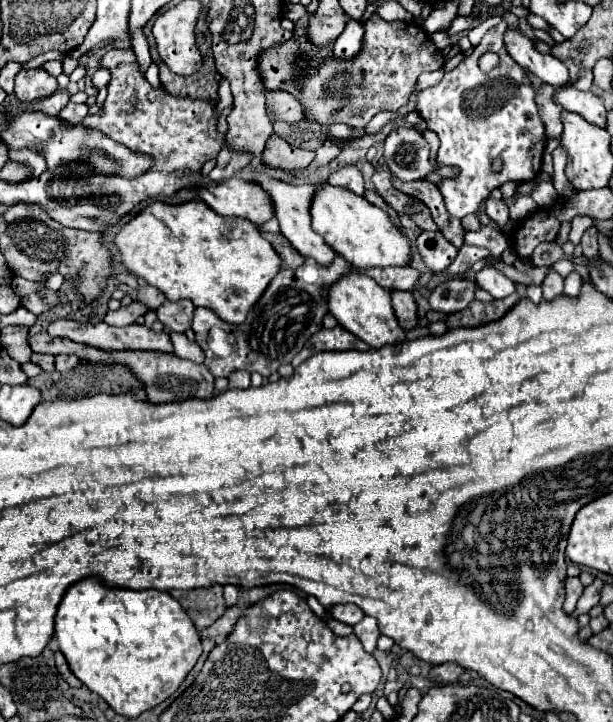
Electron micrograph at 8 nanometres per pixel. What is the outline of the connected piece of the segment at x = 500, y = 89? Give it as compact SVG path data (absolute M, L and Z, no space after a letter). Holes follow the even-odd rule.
M505 21L491 27L471 57L463 59L453 71L445 73L435 87L421 91L417 99L419 115L441 139L437 155L439 165L457 165L461 169L457 179L439 183L439 191L447 201L447 211L459 219L475 213L481 201L485 201L495 187L501 187L505 181L533 181L541 169L541 155L547 141L545 127L537 115L533 99L535 89L531 81L509 57L503 45L505 29ZM485 51L499 55L499 65L489 73L479 69L479 57ZM493 157L503 159L501 173L493 173L489 169Z

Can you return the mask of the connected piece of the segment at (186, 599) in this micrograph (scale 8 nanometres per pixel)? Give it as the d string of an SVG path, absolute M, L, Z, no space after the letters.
M211 587L205 591L169 591L169 593L183 605L183 609L193 619L199 631L211 627L227 609L223 601L223 587Z

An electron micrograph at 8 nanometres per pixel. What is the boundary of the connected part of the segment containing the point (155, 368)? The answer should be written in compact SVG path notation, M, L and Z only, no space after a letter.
M27 335L27 343L35 353L49 353L49 355L59 355L59 353L69 355L71 353L71 355L89 359L93 363L123 363L145 383L147 401L153 401L153 403L171 403L171 401L213 397L215 375L205 365L197 365L197 363L181 359L173 353L157 353L157 351L117 351L117 353L113 353L113 351L103 351L97 347L79 345L79 343L65 341L65 339L53 339L49 335Z

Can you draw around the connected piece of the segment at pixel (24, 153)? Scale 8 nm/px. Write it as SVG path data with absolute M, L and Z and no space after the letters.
M11 149L9 151L9 159L13 161L19 161L19 163L27 163L31 169L33 169L33 175L37 177L43 169L47 169L47 163L45 163L45 157L41 155L39 149Z

